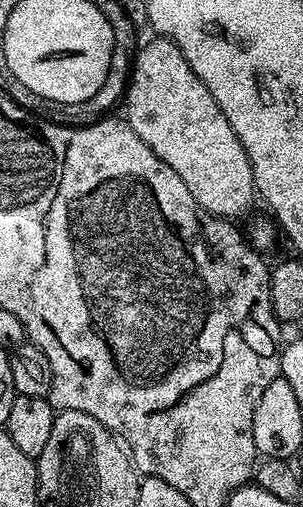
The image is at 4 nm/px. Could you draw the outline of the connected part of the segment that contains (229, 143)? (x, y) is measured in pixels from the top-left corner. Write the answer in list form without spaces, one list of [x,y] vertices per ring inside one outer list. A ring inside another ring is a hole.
[[[164,35],[152,39],[154,41],[147,42],[145,46],[142,44],[136,50],[127,92],[123,97],[124,116],[135,135],[143,139],[143,143],[147,143],[147,147],[151,147],[151,151],[155,151],[155,155],[163,159],[163,163],[167,163],[167,167],[183,179],[183,183],[187,183],[187,191],[191,191],[202,211],[222,219],[238,219],[248,211],[253,193],[255,197],[253,165],[245,153],[245,145],[235,135],[227,115],[223,115],[211,91],[189,70],[187,59],[177,44]]]

